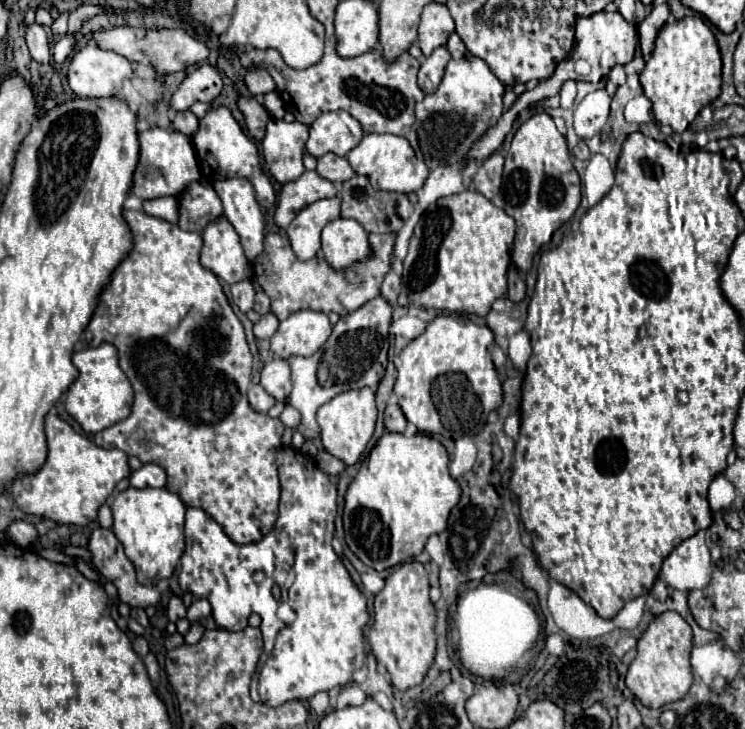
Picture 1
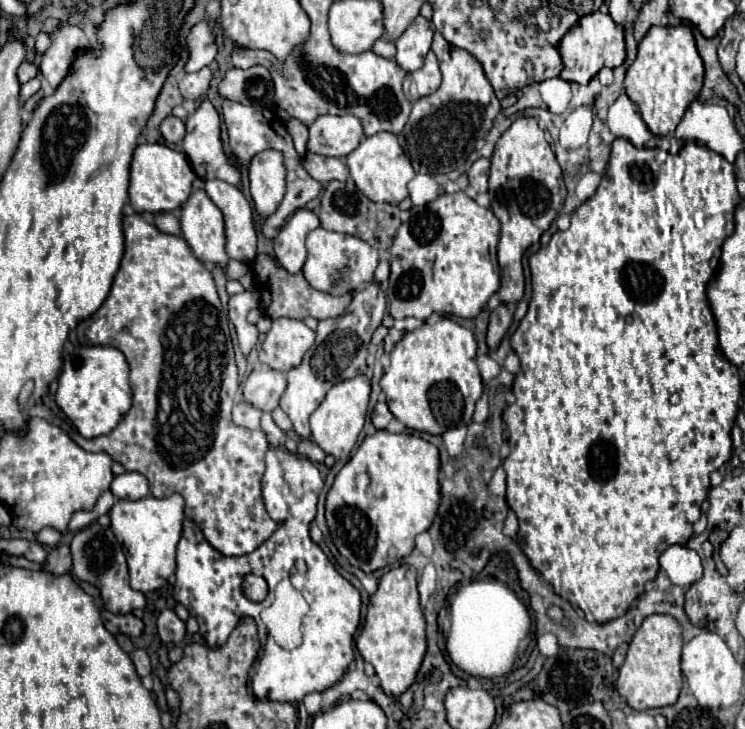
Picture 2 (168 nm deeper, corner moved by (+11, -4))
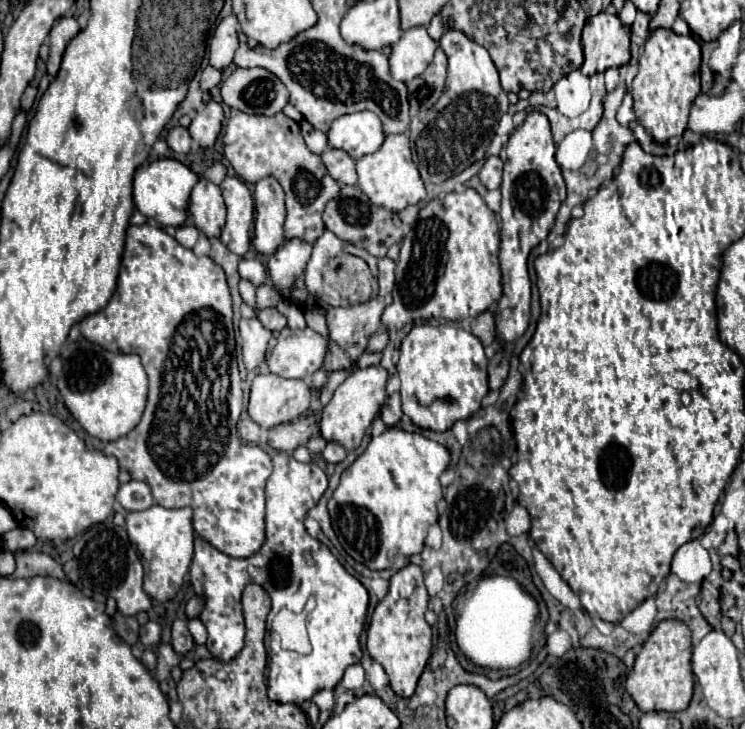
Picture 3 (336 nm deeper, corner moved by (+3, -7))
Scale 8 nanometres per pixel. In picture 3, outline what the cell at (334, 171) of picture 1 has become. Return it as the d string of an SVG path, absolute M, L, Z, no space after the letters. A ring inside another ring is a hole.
M326 148L322 152L322 160L328 168L328 174L340 182L340 184L356 184L358 176L356 176L356 170L354 170L354 160L344 152L344 150L338 150L338 148Z

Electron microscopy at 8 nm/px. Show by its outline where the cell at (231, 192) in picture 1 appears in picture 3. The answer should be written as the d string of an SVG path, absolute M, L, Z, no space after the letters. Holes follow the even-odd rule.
M226 176L220 184L226 202L226 224L220 232L220 240L228 250L244 256L250 248L250 226L254 220L254 200L250 190L240 178Z

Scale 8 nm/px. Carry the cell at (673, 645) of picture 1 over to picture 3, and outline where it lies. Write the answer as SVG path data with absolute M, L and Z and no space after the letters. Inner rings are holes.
M662 620L654 628L650 638L644 642L640 654L636 656L632 674L626 680L626 690L642 712L680 712L688 708L694 692L694 674L690 668L690 658L690 628L680 620Z

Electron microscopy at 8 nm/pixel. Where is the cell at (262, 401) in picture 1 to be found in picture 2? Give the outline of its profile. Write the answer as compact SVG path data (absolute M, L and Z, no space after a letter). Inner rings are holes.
M246 401L236 403L234 411L232 411L234 423L242 425L242 427L248 427L248 429L258 429L260 427L260 415L262 415L262 411L256 409L256 407L252 407Z

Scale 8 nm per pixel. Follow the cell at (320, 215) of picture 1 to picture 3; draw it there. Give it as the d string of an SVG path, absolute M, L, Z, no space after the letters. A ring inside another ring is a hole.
M286 240L268 262L268 274L276 288L290 290L304 272L312 254L312 246L302 240Z

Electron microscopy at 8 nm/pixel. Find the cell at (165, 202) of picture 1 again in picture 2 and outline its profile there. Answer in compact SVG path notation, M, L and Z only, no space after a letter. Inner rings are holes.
M156 213L154 215L154 223L164 233L170 233L170 235L178 235L180 233L180 223L178 223L174 213Z

